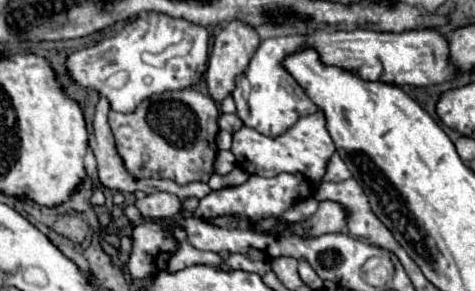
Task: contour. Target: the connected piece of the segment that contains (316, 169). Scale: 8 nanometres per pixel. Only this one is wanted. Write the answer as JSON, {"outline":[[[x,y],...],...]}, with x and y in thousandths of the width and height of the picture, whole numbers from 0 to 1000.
{"outline":[[[676,378],[634,405],[617,440],[583,474],[562,474],[533,440],[507,440],[491,460],[486,522],[499,543],[499,570],[533,605],[583,605],[592,591],[634,591],[651,619],[676,619],[697,529],[705,522],[705,495],[697,495],[697,467],[684,440],[684,399]]]}

